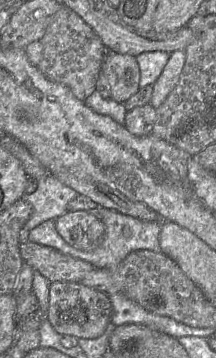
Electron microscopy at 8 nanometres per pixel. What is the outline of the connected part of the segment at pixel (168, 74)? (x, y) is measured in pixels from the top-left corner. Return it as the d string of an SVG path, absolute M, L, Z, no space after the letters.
M177 50L170 53L162 73L153 84L153 94L150 104L156 109L160 107L170 92L176 86L185 64L185 50Z

